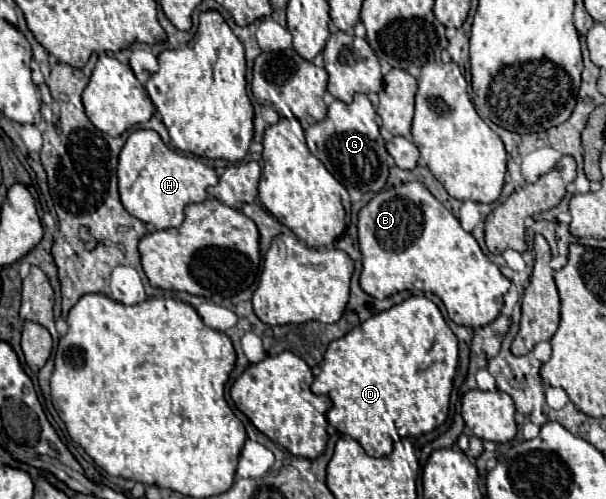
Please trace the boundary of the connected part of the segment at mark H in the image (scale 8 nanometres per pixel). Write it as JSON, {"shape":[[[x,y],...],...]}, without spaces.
{"shape":[[[134,131],[118,157],[118,189],[124,209],[142,223],[152,223],[156,229],[180,227],[186,205],[206,201],[206,189],[216,183],[218,175],[212,167],[196,157],[170,149],[156,131]]]}

